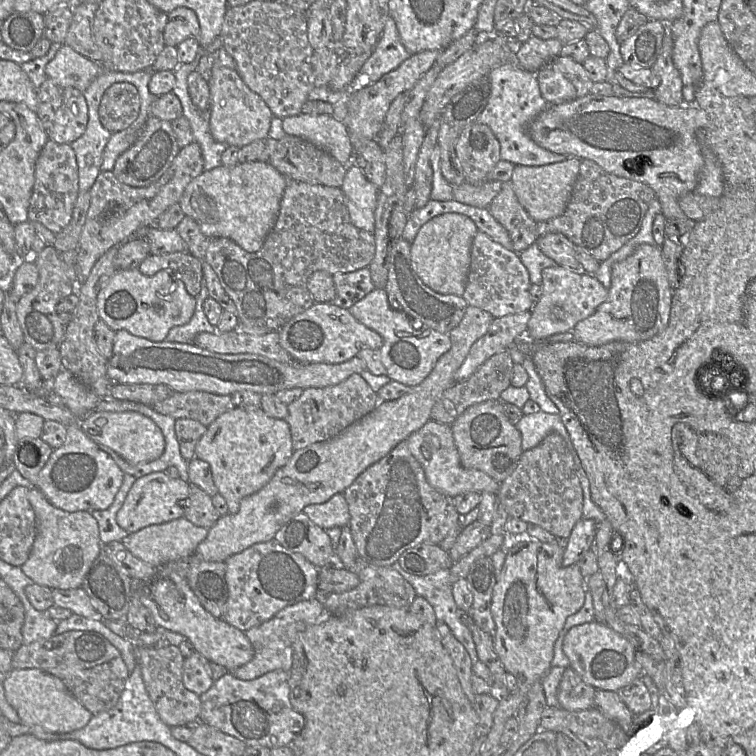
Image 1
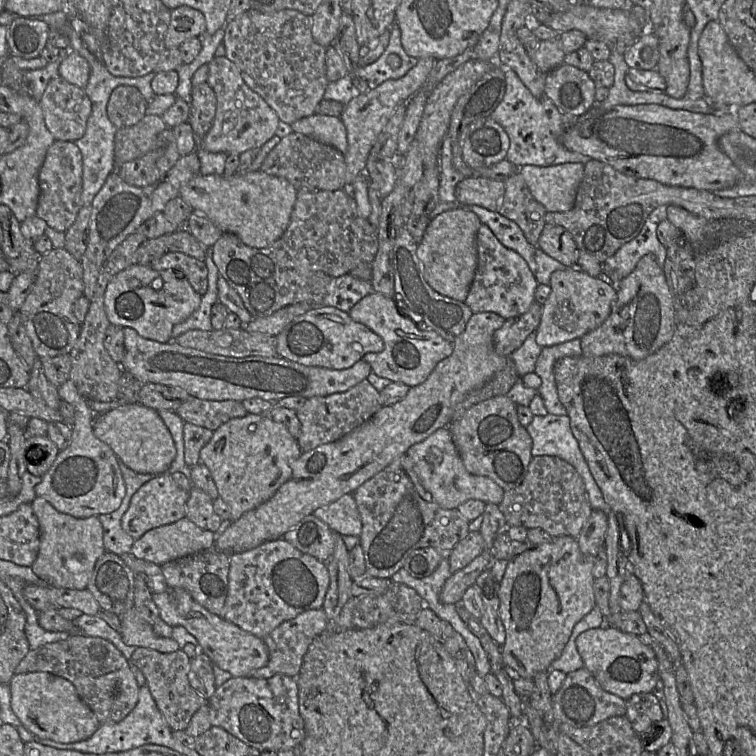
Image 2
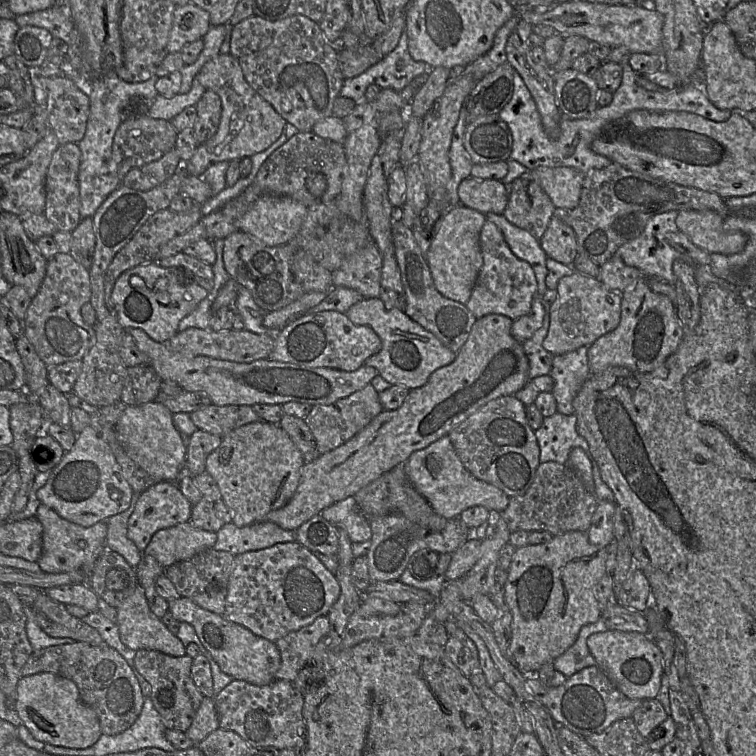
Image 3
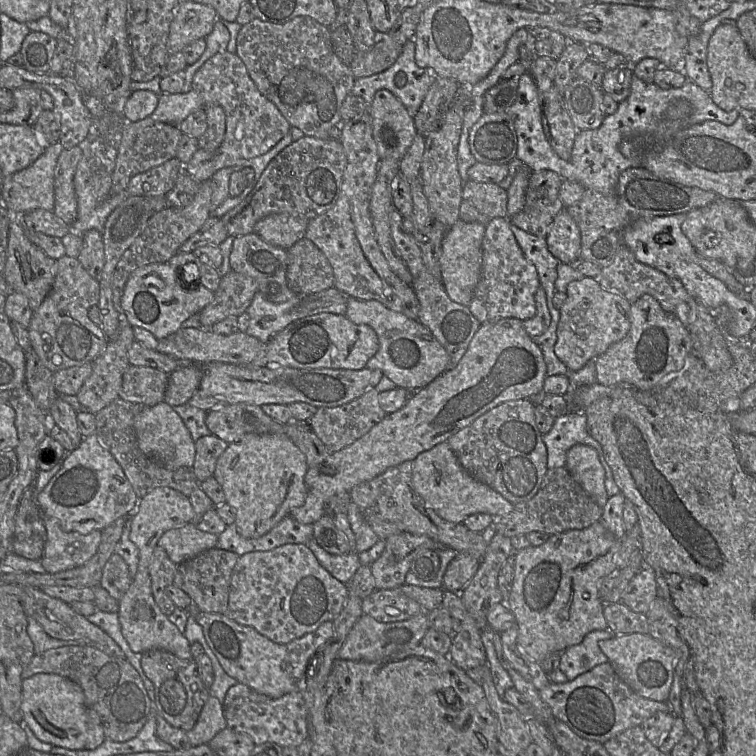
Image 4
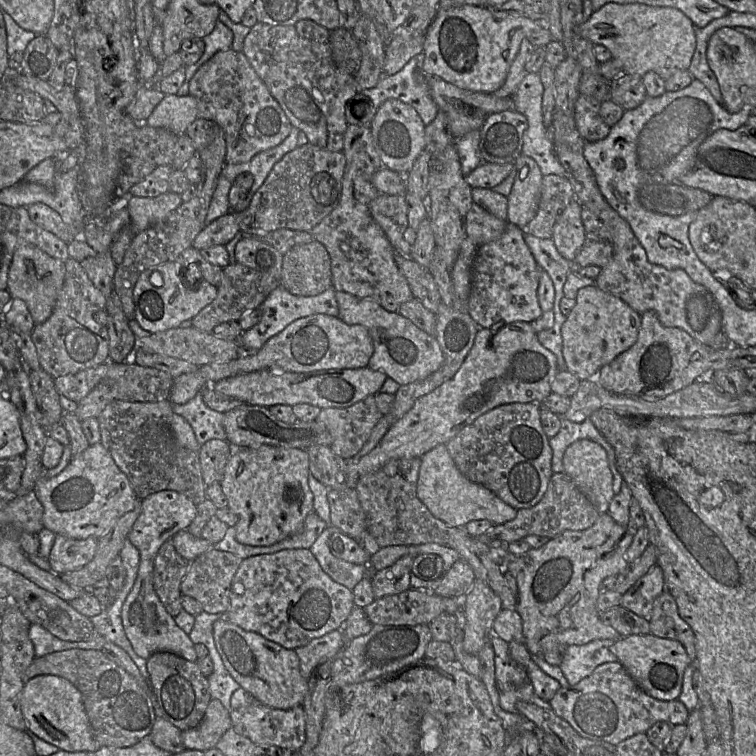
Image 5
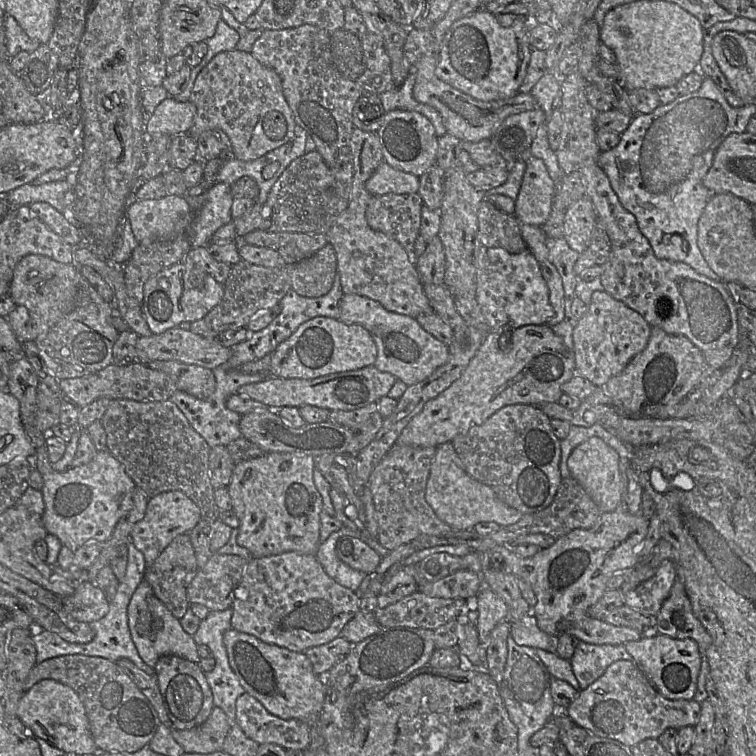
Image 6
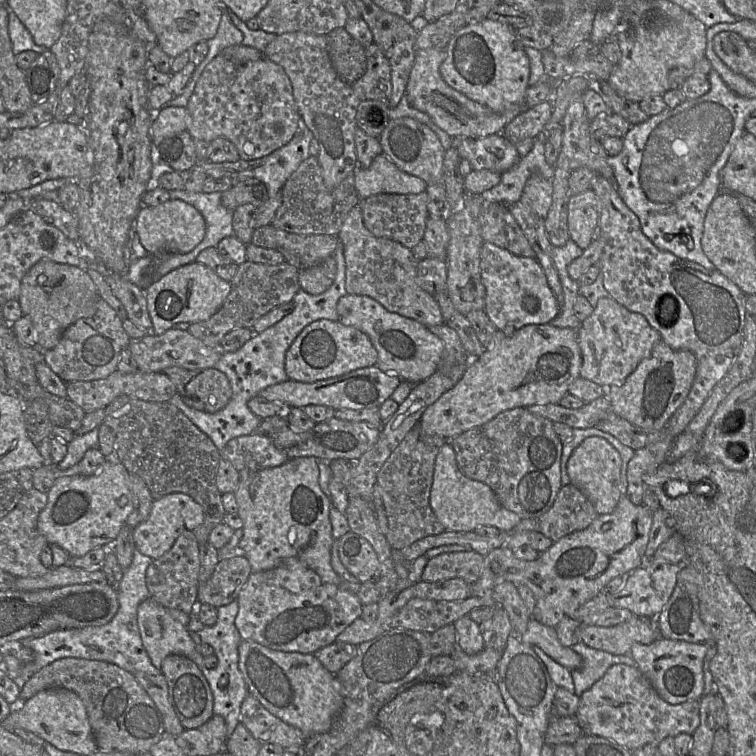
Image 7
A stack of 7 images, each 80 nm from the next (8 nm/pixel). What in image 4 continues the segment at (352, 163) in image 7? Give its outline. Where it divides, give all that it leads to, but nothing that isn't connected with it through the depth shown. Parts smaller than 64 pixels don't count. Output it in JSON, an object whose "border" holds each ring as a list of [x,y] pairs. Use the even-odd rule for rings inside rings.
{"border":[[[298,16],[282,24],[266,22],[256,17],[242,25],[236,46],[236,54],[244,62],[259,91],[276,105],[291,126],[299,128],[307,136],[331,139],[331,128],[344,122],[340,115],[341,105],[351,94],[357,78],[350,67],[335,54],[329,27],[308,16]]]}

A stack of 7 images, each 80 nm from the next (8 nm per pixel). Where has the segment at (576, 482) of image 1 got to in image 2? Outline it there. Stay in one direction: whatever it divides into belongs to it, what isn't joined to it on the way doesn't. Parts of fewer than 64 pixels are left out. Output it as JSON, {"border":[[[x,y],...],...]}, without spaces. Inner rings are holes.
{"border":[[[533,456],[519,486],[504,491],[499,508],[508,526],[541,528],[553,538],[577,538],[593,509],[582,477],[568,462],[556,456]]]}

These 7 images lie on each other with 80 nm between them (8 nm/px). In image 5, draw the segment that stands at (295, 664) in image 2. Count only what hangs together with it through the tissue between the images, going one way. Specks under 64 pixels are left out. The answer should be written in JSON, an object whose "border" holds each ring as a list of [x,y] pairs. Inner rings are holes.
{"border":[[[341,629],[333,630],[322,637],[315,638],[310,641],[307,645],[298,647],[295,649],[296,654],[300,661],[300,672],[303,677],[309,679],[312,676],[318,678],[316,672],[316,667],[324,663],[327,660],[334,659],[337,654],[343,649],[346,644],[345,636],[343,635]]]}

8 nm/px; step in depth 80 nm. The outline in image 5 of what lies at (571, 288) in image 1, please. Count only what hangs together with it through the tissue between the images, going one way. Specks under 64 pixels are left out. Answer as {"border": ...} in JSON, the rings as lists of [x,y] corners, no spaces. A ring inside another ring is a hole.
{"border":[[[597,285],[581,288],[575,300],[575,306],[561,328],[566,370],[580,380],[594,379],[603,366],[635,344],[641,327],[641,314]]]}

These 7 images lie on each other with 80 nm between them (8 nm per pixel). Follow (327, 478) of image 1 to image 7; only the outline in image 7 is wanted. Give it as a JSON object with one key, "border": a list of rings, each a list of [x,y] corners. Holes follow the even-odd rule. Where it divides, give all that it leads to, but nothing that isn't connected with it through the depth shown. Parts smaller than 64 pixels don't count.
{"border":[[[551,324],[527,325],[512,336],[497,330],[484,353],[470,359],[461,379],[424,411],[418,426],[426,435],[451,440],[501,412],[559,404],[573,381],[580,377],[581,365],[577,330]]]}

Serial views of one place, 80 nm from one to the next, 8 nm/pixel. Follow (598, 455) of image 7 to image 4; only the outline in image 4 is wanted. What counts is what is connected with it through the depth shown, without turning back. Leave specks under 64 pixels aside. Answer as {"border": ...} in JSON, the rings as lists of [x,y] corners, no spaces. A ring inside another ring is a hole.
{"border":[[[576,444],[567,451],[565,467],[591,499],[603,508],[609,496],[605,487],[605,469],[597,451],[590,446]]]}

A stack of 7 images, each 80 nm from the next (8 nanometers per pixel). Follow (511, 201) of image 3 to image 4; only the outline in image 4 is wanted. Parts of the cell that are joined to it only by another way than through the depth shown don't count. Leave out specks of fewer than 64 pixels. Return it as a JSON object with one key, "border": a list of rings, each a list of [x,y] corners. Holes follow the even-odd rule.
{"border":[[[550,170],[530,173],[524,208],[510,222],[519,229],[545,238],[555,217],[565,208],[559,197],[563,179]]]}

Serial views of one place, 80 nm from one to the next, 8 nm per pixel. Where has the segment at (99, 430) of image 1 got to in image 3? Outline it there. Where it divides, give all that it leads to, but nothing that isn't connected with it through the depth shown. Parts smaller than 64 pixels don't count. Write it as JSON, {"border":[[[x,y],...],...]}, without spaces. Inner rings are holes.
{"border":[[[156,401],[129,406],[116,424],[117,439],[127,456],[157,481],[175,482],[185,465],[187,448],[173,423],[173,413]]]}

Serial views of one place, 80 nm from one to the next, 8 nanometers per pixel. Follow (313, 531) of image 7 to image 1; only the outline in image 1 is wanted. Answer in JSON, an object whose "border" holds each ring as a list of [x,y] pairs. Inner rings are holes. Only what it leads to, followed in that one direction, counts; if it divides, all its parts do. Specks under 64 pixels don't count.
{"border":[[[234,408],[223,413],[207,427],[195,446],[195,457],[209,464],[213,482],[218,493],[225,499],[230,514],[238,512],[243,498],[262,489],[277,470],[289,461],[293,452],[290,427],[286,420],[270,417],[262,408]]]}

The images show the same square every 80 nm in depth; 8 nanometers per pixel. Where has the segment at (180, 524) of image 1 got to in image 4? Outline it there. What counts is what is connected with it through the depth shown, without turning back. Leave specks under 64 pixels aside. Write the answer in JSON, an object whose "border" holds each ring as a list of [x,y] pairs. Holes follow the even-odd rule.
{"border":[[[187,523],[166,531],[157,546],[163,548],[170,560],[178,565],[214,548],[217,540],[217,535],[199,530],[194,523]]]}

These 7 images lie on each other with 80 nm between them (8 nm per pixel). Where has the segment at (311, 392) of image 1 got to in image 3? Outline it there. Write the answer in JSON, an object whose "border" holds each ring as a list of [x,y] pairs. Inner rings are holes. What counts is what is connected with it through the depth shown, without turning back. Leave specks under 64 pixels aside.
{"border":[[[366,385],[346,398],[328,405],[314,405],[304,418],[315,439],[320,454],[329,452],[344,444],[363,430],[384,408],[380,403],[379,393],[371,385]]]}

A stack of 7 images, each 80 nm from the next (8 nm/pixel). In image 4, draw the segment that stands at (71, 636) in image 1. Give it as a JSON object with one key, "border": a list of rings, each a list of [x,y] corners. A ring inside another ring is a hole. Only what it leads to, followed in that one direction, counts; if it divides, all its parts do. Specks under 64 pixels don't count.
{"border":[[[70,645],[52,648],[35,654],[29,665],[22,672],[22,680],[38,673],[55,673],[76,682],[83,690],[86,704],[98,714],[105,738],[115,742],[125,742],[134,738],[151,716],[151,700],[138,672],[124,659],[111,657],[89,645]]]}

